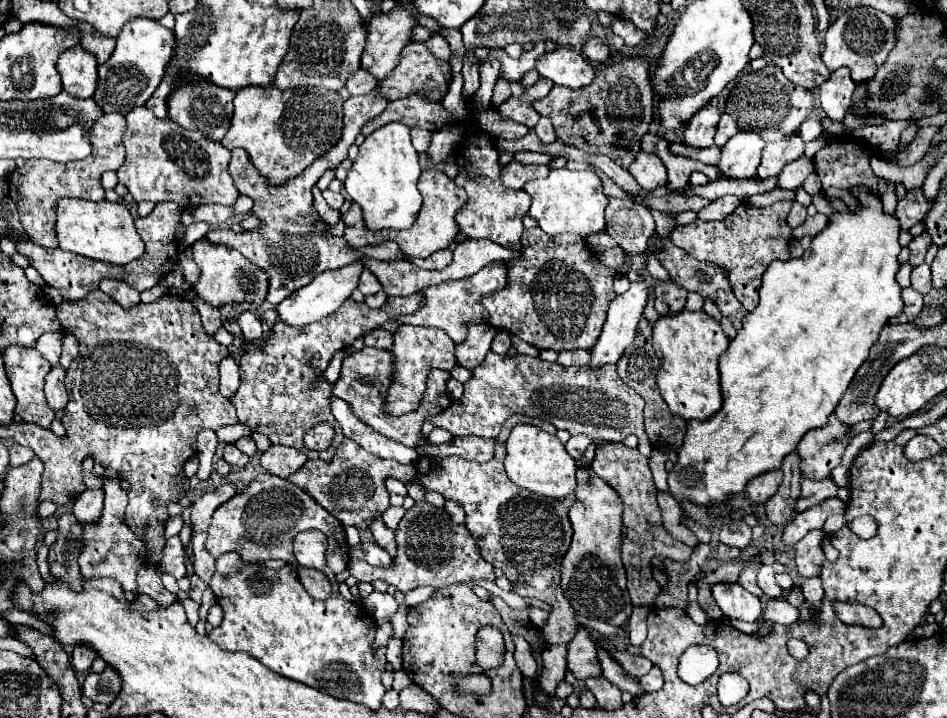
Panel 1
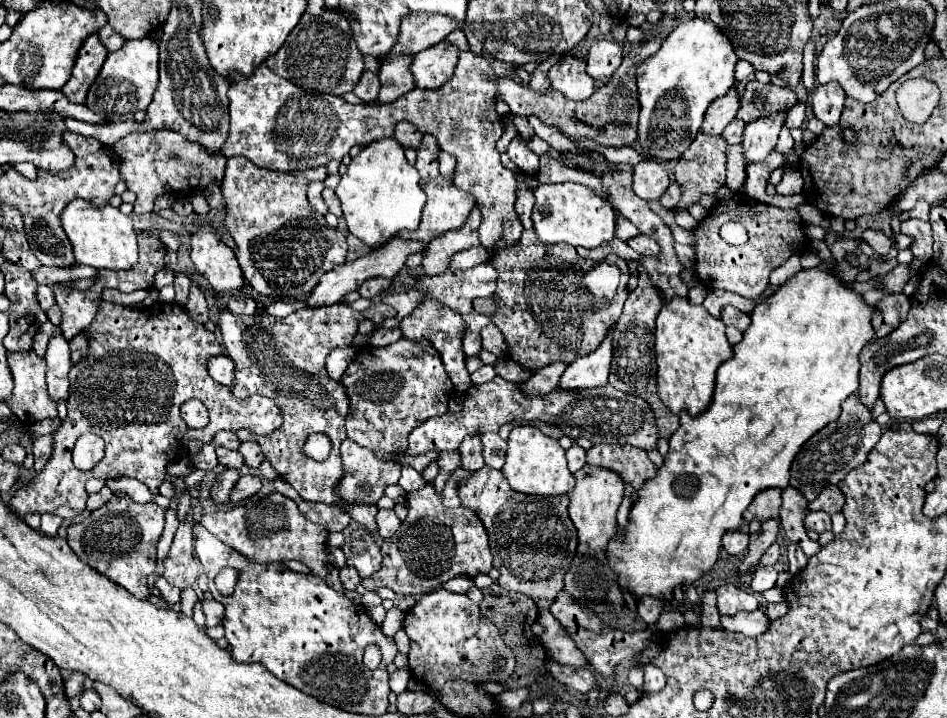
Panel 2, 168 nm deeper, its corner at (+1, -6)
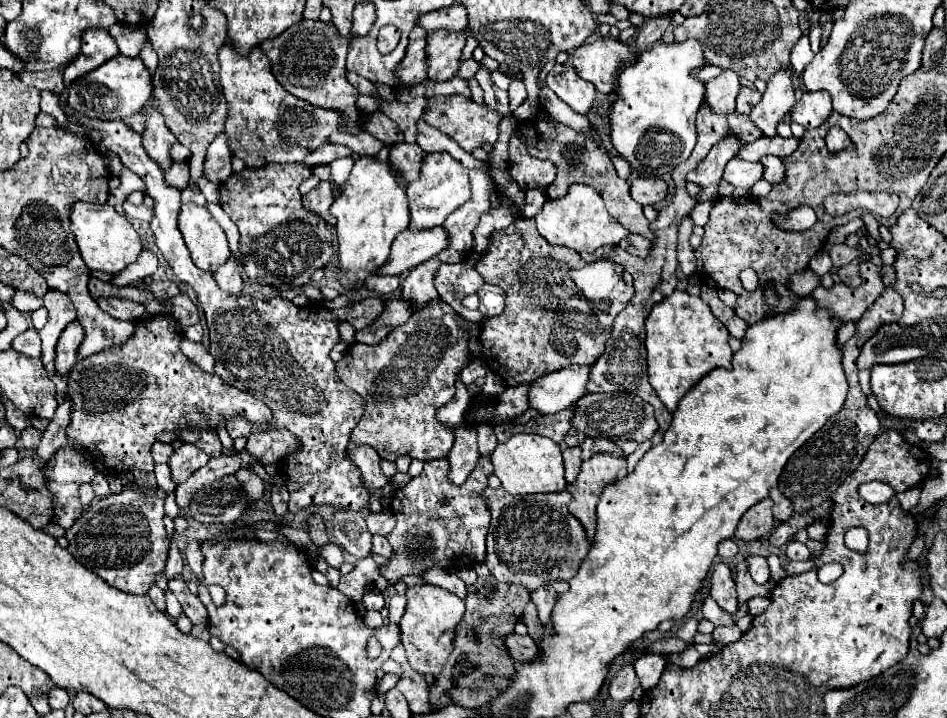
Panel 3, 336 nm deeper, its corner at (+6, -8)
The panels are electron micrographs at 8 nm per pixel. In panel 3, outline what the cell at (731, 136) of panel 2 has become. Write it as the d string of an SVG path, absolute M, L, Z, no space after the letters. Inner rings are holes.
M736 110L728 114L728 122L730 122L730 130L736 138L744 140L746 144L748 142L754 142L758 140L762 134L760 134L760 128L756 128L756 124L752 124L750 116L748 114L738 114Z

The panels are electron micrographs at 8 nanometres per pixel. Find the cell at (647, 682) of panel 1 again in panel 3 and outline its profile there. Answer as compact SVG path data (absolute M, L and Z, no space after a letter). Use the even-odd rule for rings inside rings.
M644 654L634 662L636 676L638 676L644 690L650 690L658 684L664 666L666 666L666 660L660 654Z

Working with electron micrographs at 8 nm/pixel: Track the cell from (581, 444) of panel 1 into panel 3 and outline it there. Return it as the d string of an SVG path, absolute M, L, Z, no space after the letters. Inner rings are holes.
M580 448L564 450L564 466L566 466L566 482L568 484L574 484L578 472L580 472L580 464L582 464Z

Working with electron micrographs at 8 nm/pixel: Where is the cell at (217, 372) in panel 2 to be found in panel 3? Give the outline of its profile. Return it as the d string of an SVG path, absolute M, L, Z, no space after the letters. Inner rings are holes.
M182 336L180 350L184 352L184 356L188 356L188 360L192 360L194 364L198 364L202 370L214 372L214 356L200 342L192 342L186 336Z

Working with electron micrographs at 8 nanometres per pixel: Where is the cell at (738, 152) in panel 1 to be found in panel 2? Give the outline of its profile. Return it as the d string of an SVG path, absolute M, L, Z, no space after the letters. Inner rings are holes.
M775 114L769 118L759 118L745 126L741 148L747 164L761 162L769 152L775 150L783 120L785 120L785 114Z

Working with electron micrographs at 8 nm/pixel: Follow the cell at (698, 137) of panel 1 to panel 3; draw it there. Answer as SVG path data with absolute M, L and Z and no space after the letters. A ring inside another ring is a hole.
M724 70L718 78L706 84L706 100L716 114L730 114L736 110L736 96L740 92L740 80L736 72Z

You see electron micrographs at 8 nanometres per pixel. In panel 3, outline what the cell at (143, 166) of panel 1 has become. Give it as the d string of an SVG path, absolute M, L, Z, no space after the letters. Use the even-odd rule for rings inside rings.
M150 98L148 104L144 104L144 110L140 110L140 112L146 118L146 128L142 132L142 144L148 152L148 156L152 160L156 160L162 170L168 170L172 166L168 150L176 142L176 136L166 128L164 118L162 118L160 108L156 106L154 98Z

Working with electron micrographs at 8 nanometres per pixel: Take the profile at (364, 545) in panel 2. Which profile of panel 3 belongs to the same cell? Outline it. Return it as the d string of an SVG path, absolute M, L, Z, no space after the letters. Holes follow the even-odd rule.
M338 508L332 514L332 532L338 546L356 558L366 558L372 548L372 534L366 528L364 514L348 508Z

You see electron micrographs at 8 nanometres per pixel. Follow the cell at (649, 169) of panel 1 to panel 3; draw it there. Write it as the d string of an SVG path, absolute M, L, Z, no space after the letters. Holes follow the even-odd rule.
M636 178L630 184L630 196L642 206L654 206L668 196L668 184L660 178Z

